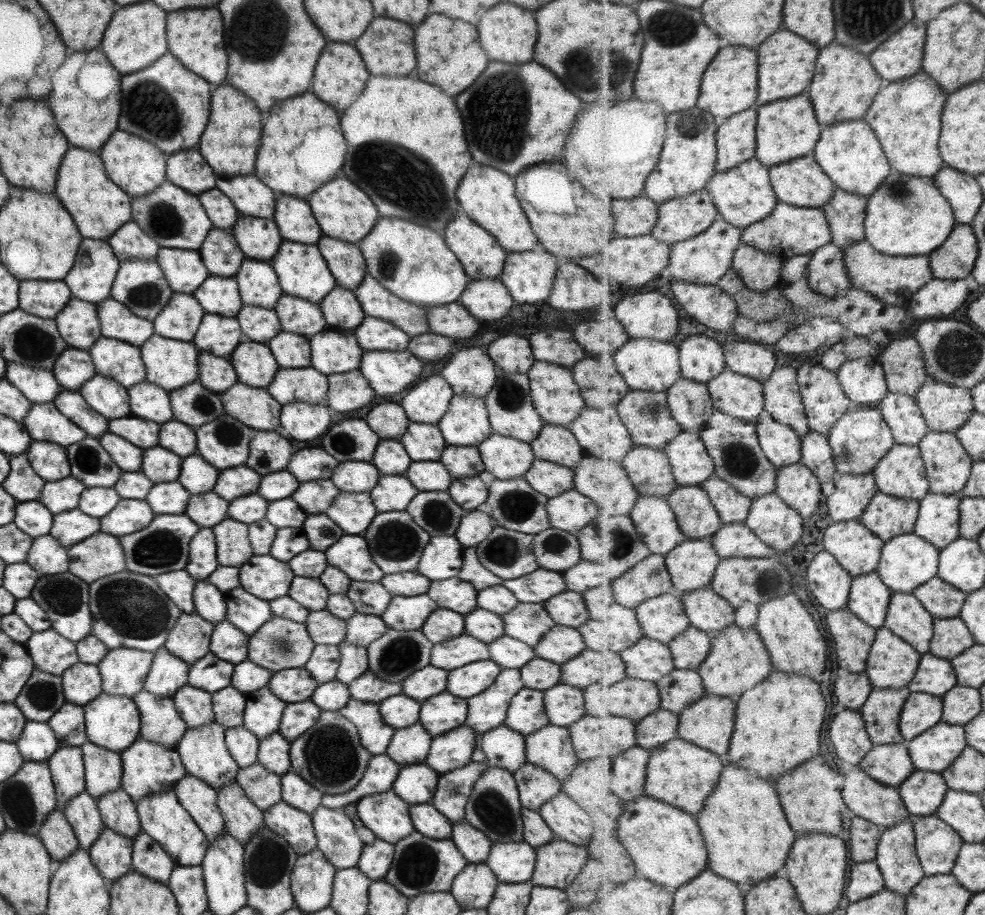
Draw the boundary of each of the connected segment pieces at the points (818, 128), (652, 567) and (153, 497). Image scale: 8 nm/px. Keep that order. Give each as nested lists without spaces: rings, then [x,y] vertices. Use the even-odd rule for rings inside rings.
[[[807,90],[801,95],[791,97],[791,99],[782,99],[757,108],[758,150],[756,157],[759,162],[772,167],[813,153],[823,130],[823,126],[819,124],[818,113],[814,105],[810,92]]]
[[[651,554],[651,557],[635,564],[631,571],[614,581],[613,588],[615,600],[632,610],[645,600],[675,591],[666,556],[659,554]]]
[[[177,482],[153,484],[146,496],[151,512],[157,514],[184,514],[190,494]]]

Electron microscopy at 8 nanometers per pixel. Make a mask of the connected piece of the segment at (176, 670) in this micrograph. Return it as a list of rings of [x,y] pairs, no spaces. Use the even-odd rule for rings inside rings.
[[[162,646],[153,654],[142,690],[155,696],[172,698],[173,694],[186,684],[188,664],[167,652]]]

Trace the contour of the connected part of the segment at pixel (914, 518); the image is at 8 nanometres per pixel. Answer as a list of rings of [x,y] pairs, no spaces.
[[[879,491],[859,520],[887,542],[896,536],[914,532],[922,507],[920,502]]]

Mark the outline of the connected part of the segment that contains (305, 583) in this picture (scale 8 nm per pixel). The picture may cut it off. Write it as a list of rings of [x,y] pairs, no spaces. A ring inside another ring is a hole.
[[[293,576],[286,595],[308,612],[326,609],[326,601],[329,596],[318,579],[297,576]]]

